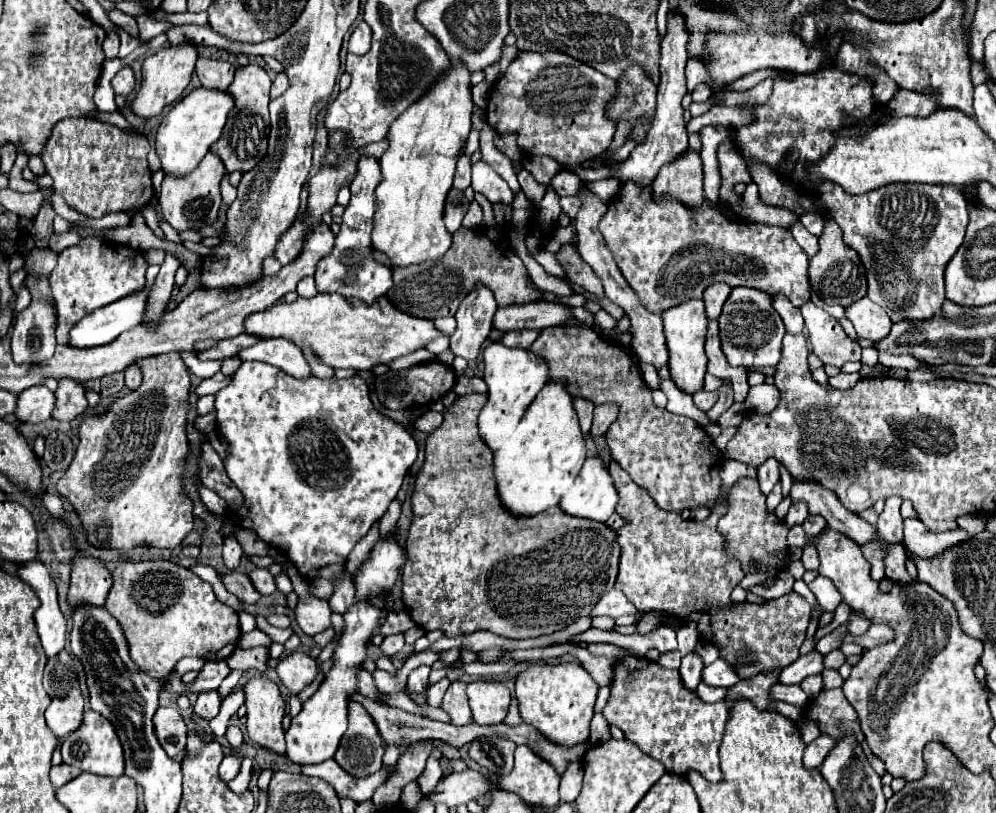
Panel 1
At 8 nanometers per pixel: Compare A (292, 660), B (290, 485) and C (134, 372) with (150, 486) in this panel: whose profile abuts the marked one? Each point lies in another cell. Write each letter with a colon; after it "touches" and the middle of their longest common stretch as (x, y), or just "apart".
A: apart
B: apart
C: touches (141, 377)

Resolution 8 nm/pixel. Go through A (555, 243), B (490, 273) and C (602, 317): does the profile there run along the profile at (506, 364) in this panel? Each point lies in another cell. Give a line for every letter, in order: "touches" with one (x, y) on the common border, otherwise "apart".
A: apart
B: apart
C: apart

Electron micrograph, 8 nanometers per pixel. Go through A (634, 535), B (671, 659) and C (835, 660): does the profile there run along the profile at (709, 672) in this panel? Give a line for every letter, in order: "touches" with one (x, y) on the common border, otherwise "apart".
A: touches (734, 666)
B: apart
C: apart

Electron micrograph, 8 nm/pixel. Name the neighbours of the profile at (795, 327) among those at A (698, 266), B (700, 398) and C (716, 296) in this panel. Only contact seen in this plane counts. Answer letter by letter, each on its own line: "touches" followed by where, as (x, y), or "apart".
A: touches (788, 299)
B: apart
C: apart

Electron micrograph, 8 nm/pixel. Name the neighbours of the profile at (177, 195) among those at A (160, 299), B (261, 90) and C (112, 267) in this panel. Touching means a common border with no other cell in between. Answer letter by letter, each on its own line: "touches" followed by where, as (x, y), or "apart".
A: apart
B: touches (220, 159)
C: apart

